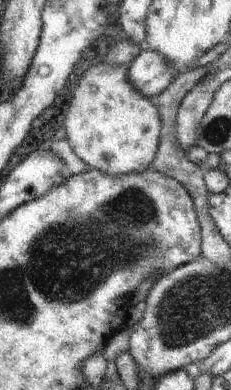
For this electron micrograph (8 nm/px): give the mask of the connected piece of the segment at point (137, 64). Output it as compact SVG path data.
M146 47L127 68L129 84L133 84L133 88L145 98L164 92L177 76L177 70L171 68L161 54Z

